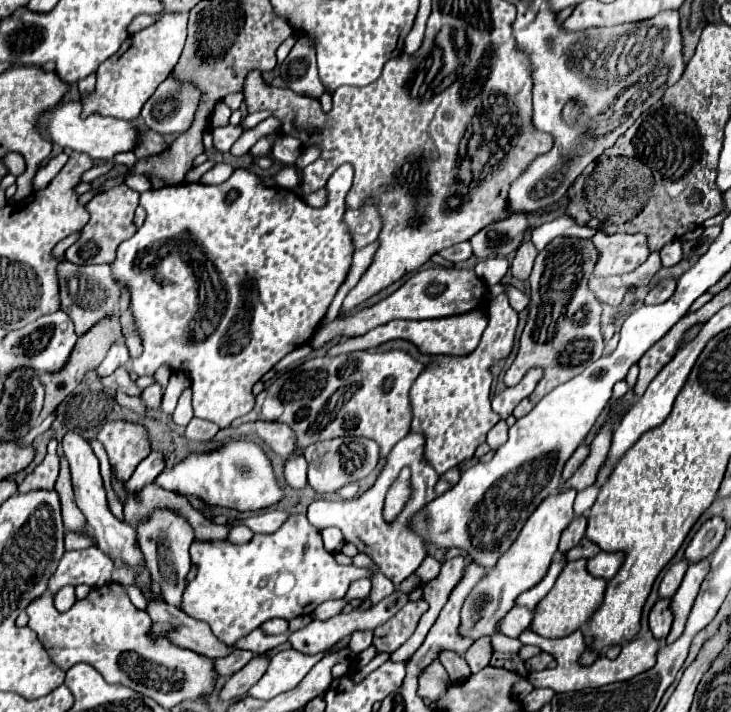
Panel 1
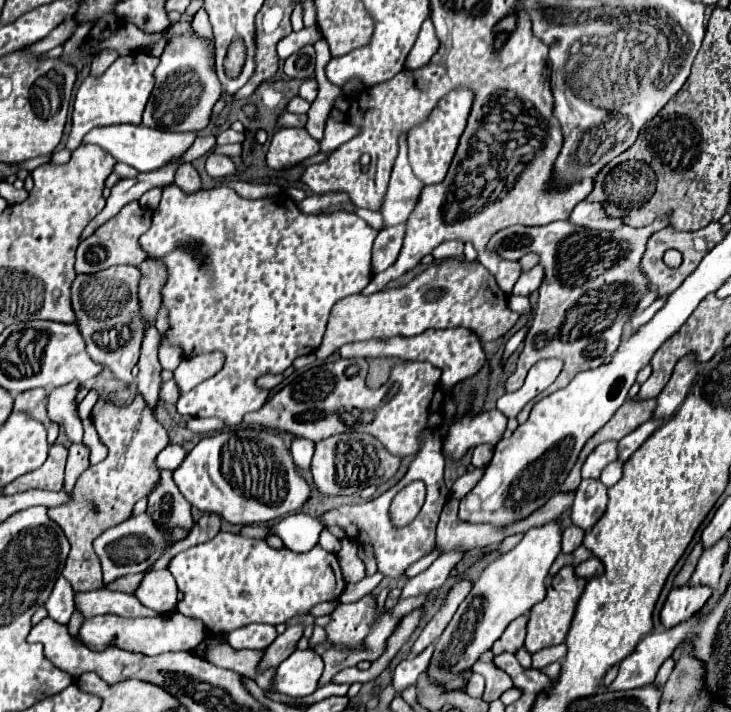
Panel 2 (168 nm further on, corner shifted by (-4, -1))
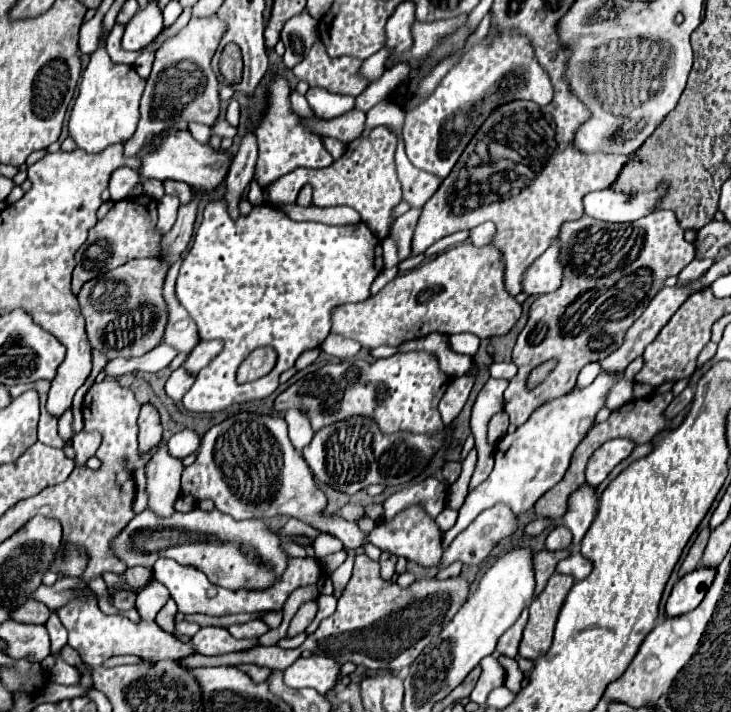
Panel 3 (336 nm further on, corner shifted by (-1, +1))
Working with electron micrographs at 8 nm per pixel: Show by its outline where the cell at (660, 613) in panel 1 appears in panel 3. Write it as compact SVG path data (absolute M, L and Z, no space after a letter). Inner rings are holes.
M697 568L689 574L685 574L671 590L669 600L665 604L667 616L681 616L685 612L695 610L701 600L705 598L705 592L709 590L709 584L713 582L715 568Z

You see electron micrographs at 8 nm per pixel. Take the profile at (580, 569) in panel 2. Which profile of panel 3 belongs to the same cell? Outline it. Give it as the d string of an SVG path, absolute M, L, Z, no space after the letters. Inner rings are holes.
M573 550L573 554L571 554L569 558L565 558L565 560L561 560L561 562L557 564L557 572L569 574L569 576L573 576L575 580L587 578L587 576L591 574L591 570L593 570L593 562L587 560L587 558L583 558L577 550Z

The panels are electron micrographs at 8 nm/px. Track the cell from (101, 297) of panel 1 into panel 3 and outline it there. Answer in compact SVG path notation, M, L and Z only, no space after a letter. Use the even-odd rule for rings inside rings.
M157 258L131 260L107 274L85 282L77 294L87 322L91 348L107 358L143 356L161 342L167 324L167 306L161 296L167 268Z

